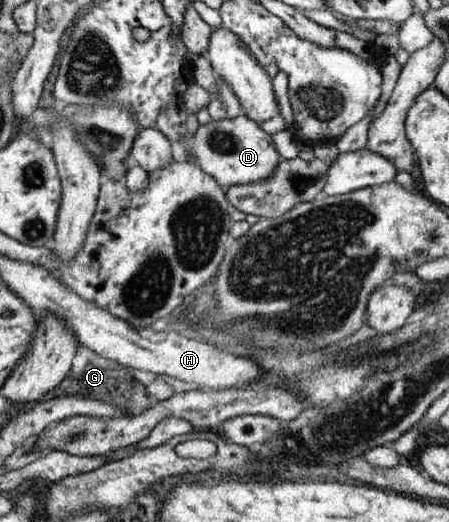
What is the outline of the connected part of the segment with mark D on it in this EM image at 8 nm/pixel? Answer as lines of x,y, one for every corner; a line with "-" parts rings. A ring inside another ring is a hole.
243,113
234,118
210,120
199,125
194,134
181,137
182,147
192,155
192,159
204,175
212,177
214,183
226,191
230,185
248,185
266,181
281,156
272,145
271,136
262,131
256,123
250,121

